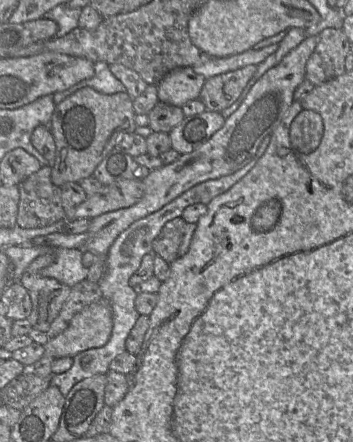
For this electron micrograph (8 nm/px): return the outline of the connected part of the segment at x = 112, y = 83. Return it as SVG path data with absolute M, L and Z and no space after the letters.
M96 64L95 74L92 78L82 80L64 91L54 93L52 95L53 101L57 105L63 99L84 87L91 87L96 91L107 95L126 91L123 83L110 71L108 64Z

